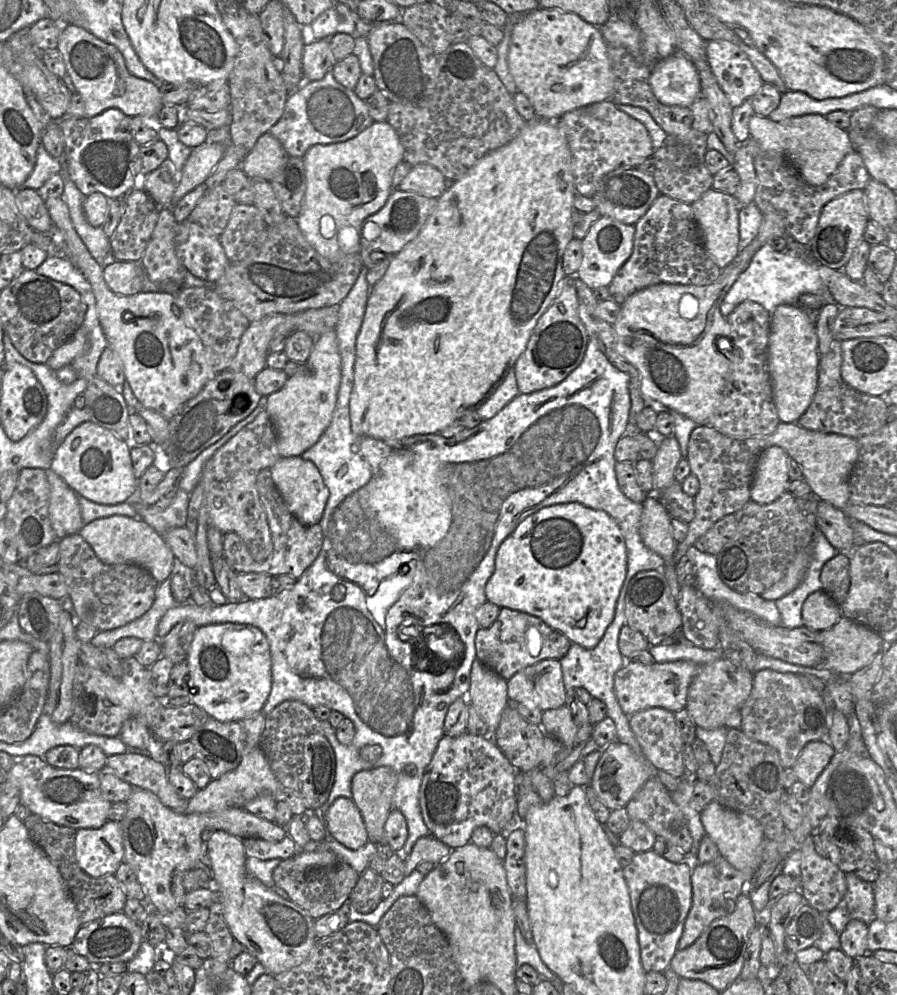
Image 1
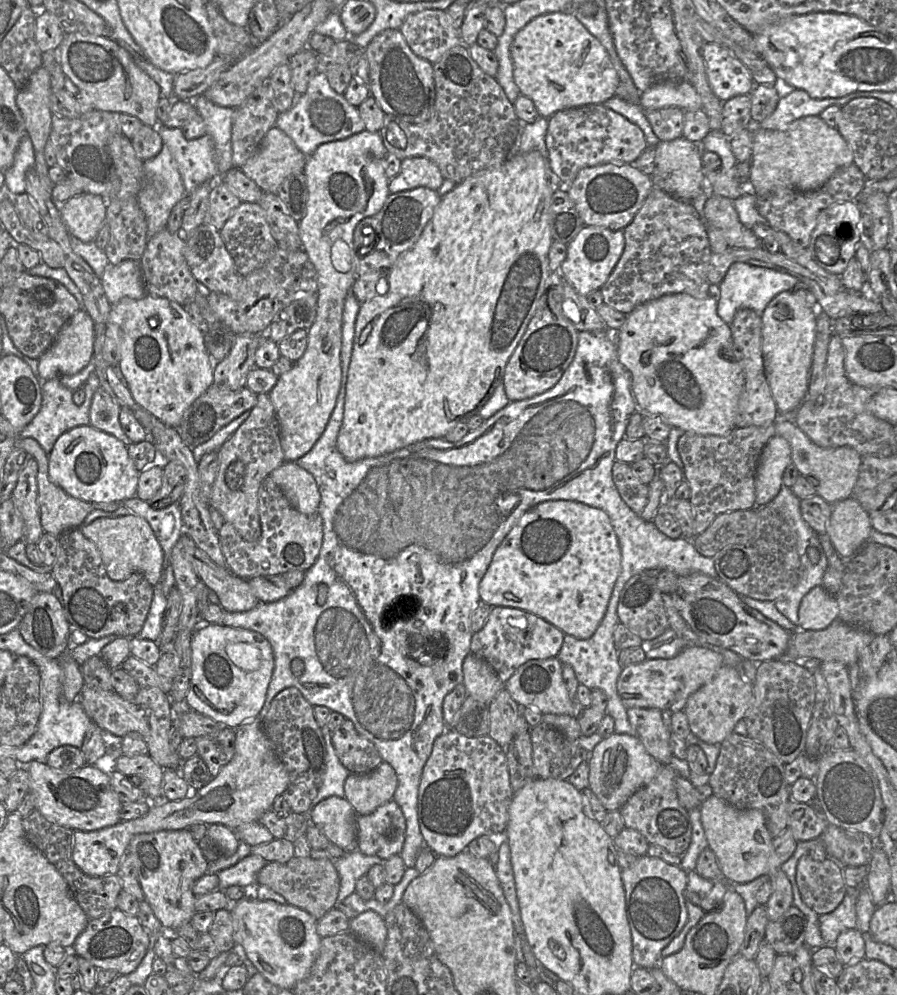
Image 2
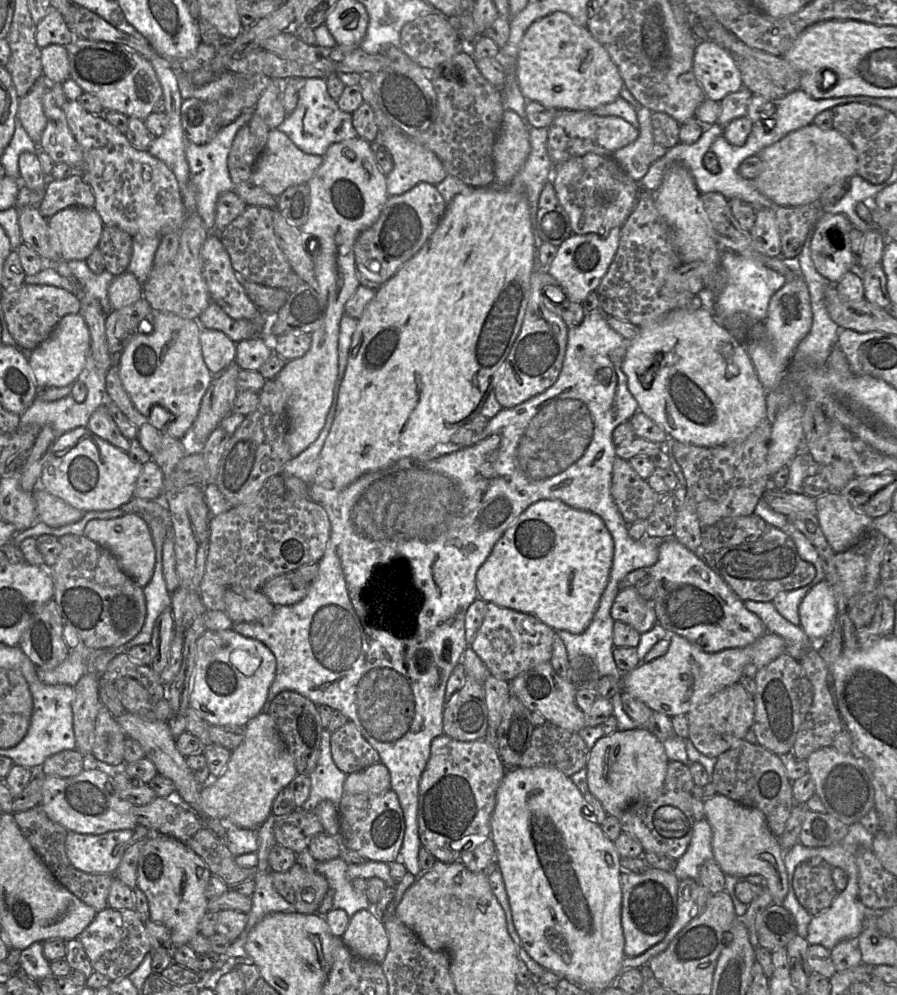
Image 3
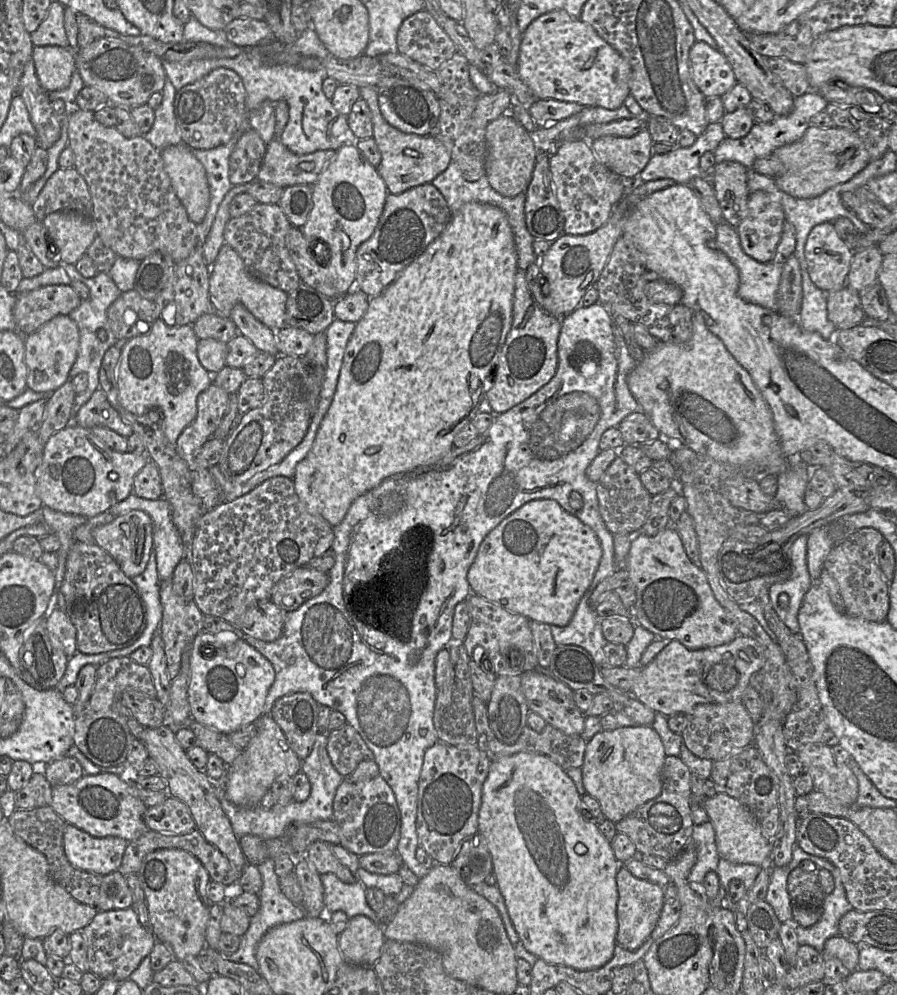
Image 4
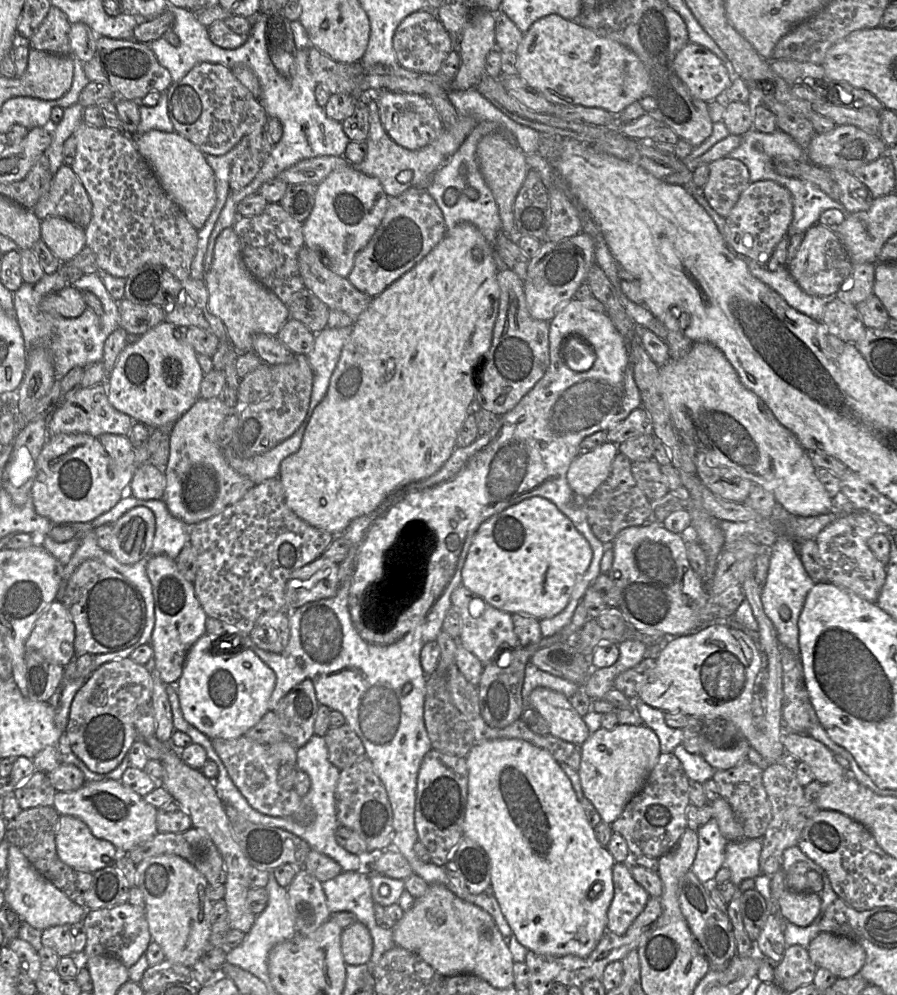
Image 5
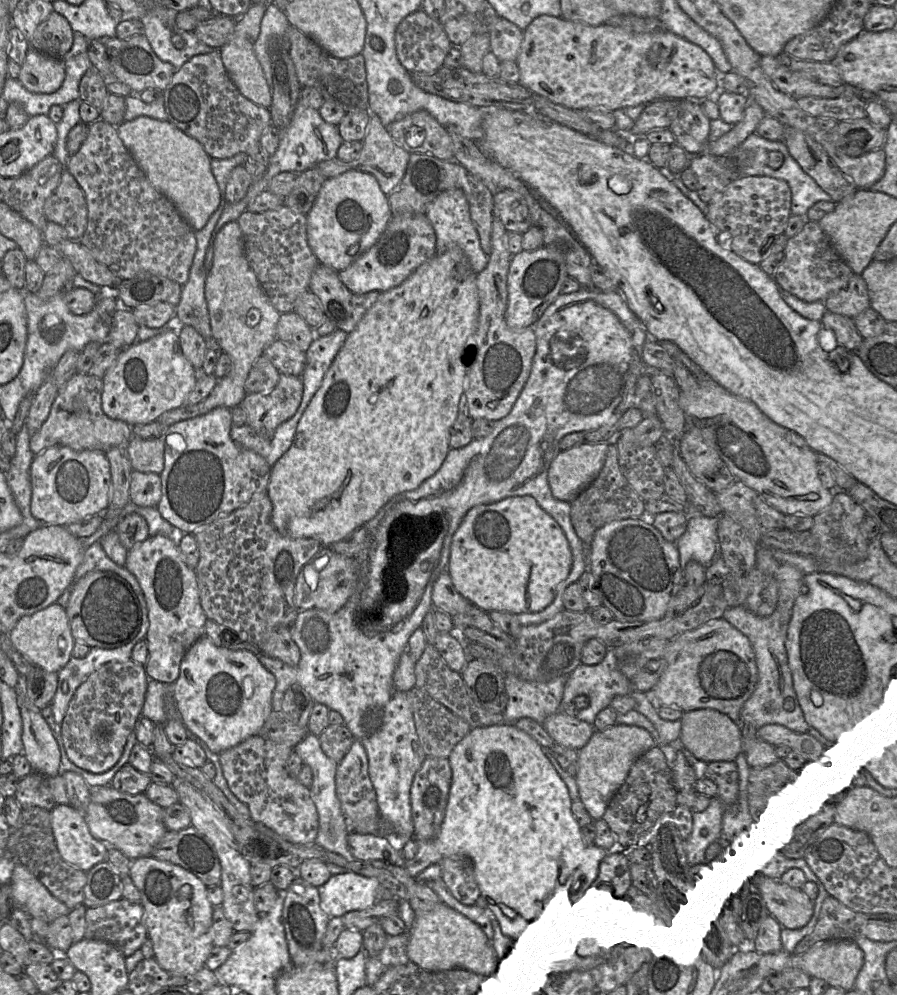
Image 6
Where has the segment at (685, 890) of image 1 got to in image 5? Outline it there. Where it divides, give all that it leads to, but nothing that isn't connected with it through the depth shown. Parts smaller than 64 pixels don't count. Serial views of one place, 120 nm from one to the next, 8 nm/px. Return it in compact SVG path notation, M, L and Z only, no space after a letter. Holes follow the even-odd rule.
M623 863L613 865L612 878L614 896L607 912L606 929L621 936L644 910L650 896Z

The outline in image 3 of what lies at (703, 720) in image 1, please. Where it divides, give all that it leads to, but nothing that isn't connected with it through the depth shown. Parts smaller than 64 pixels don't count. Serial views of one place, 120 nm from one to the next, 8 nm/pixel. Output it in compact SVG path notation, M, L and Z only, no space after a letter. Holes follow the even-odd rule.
M739 682L734 683L715 693L687 713L688 738L701 754L717 758L730 749L733 744L745 738L745 734L753 724L754 710L753 697Z

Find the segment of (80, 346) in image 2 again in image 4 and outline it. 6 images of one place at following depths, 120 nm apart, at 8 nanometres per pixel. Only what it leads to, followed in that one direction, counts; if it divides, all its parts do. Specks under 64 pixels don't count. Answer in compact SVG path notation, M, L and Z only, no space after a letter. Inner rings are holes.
M60 315L37 331L24 337L25 362L27 366L27 389L37 393L51 394L69 379L80 344L79 329L69 315Z

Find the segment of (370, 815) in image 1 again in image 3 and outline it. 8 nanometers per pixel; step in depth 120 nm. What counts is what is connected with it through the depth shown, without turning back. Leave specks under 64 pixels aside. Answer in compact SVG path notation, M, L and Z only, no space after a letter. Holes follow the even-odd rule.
M382 763L373 764L360 772L347 774L344 792L348 794L382 794L391 789L390 773Z

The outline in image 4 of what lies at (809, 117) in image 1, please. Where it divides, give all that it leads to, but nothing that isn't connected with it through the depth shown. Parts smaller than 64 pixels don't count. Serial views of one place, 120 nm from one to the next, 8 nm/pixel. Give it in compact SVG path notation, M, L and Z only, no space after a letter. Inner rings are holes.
M810 125L798 141L777 148L771 156L783 164L782 175L774 178L778 189L801 199L815 198L847 182L870 163L869 154L858 135L836 126L819 128Z

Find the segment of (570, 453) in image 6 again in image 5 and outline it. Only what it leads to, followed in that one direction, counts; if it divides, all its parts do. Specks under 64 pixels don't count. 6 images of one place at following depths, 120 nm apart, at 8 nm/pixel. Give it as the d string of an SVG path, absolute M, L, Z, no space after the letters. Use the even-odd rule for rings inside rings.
M612 442L581 452L567 471L567 482L571 490L577 495L589 497L608 477L618 452L618 444Z

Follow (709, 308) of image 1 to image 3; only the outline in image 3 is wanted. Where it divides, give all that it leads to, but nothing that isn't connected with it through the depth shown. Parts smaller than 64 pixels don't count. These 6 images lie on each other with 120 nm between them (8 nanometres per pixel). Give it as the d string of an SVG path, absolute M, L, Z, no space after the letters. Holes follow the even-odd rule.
M701 307L697 310L689 310L689 309L676 309L671 312L669 312L667 315L665 315L657 324L652 325L652 326L647 326L647 327L641 327L640 332L638 336L636 336L633 340L628 341L628 347L627 347L627 352L624 357L623 363L622 363L622 371L624 374L627 376L627 384L628 384L628 389L630 393L633 395L635 400L638 403L639 406L639 411L644 413L648 418L650 418L653 422L655 422L657 425L662 427L664 431L675 441L686 443L686 444L691 444L695 446L701 446L701 447L716 447L716 446L722 446L722 445L727 445L733 442L736 442L738 440L742 440L746 437L748 437L756 428L757 426L764 420L767 420L766 418L766 412L767 412L767 404L766 404L766 390L761 384L755 367L752 363L752 360L746 350L746 346L744 343L740 343L737 341L737 339L727 330L725 329L720 322L717 320L717 318L714 315L714 312L705 308Z

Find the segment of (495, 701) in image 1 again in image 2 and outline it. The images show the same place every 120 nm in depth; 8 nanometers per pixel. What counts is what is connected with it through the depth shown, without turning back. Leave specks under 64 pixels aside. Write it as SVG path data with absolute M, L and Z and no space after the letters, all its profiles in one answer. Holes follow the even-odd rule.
M470 652L462 665L463 684L468 695L488 704L505 688L496 672L482 658Z

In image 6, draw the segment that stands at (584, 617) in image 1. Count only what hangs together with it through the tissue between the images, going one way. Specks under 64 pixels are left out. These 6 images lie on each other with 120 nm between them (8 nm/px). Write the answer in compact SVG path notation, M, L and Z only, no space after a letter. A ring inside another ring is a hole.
M512 496L468 510L452 537L447 573L455 589L471 604L485 612L517 615L548 607L555 599L558 585L568 577L572 562L569 542L555 519L532 496Z

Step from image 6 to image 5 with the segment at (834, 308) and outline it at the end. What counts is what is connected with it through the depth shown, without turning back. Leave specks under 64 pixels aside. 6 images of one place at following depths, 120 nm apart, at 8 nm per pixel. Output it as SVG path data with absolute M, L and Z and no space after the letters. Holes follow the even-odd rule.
M875 263L854 265L849 279L835 296L842 302L854 306L869 298L873 294L875 266Z

